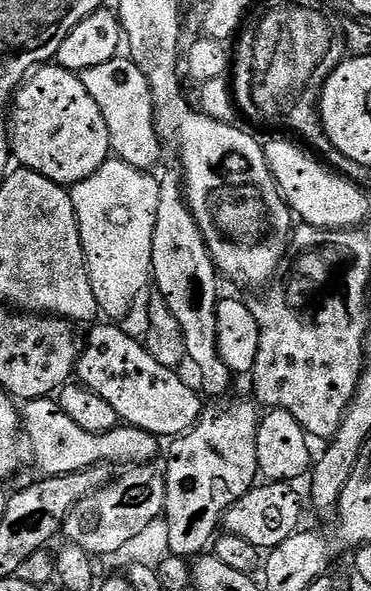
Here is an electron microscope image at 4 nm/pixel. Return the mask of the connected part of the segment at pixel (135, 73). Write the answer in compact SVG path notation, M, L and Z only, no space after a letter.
M118 55L107 63L99 63L99 67L87 67L79 76L91 99L99 103L99 111L103 111L115 157L133 168L156 170L161 161L163 137L157 127L157 106L147 75L143 75L143 71L139 71L128 56Z

